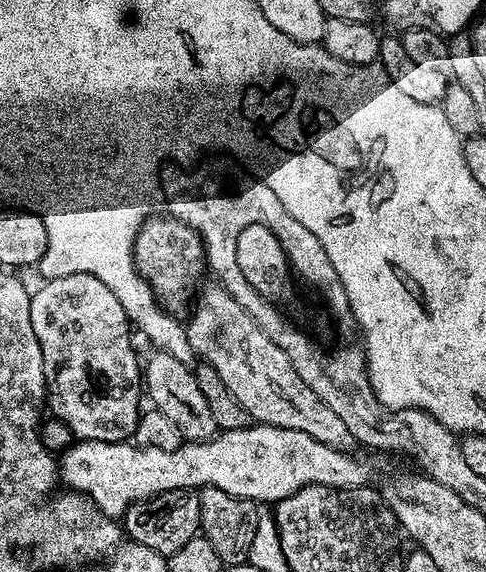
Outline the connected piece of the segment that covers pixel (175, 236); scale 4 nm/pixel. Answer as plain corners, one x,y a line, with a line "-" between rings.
169,215
147,218
142,225
134,244
134,265
135,272
153,290
160,306
169,315
177,317
183,316
191,308
192,300
200,287
198,283
207,270
199,233

